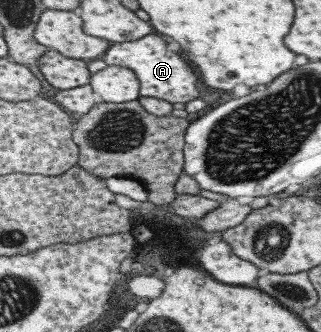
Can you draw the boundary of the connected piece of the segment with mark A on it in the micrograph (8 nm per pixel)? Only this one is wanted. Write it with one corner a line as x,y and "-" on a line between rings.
153,33
140,37
135,41
110,43
100,57
105,65
119,65
134,72
139,83
138,97
155,97
167,103
187,103
199,98
201,81
195,68
175,51
167,51
167,43
163,37

